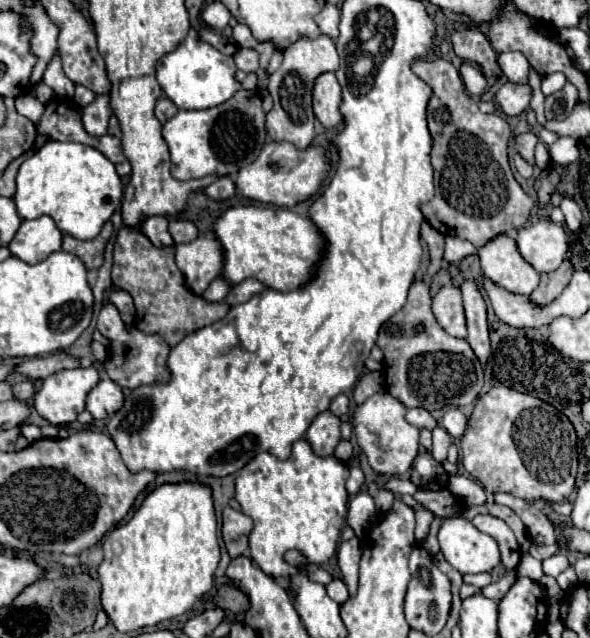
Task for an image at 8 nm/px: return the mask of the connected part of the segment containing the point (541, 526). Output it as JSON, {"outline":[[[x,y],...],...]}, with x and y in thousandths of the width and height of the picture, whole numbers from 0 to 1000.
{"outline":[[[842,771],[839,787],[863,793],[886,815],[886,821],[893,824],[897,840],[907,853],[941,853],[944,850],[941,824],[934,821],[934,815],[917,799],[900,793],[897,787],[883,784],[869,774],[856,774],[856,771]]]}

